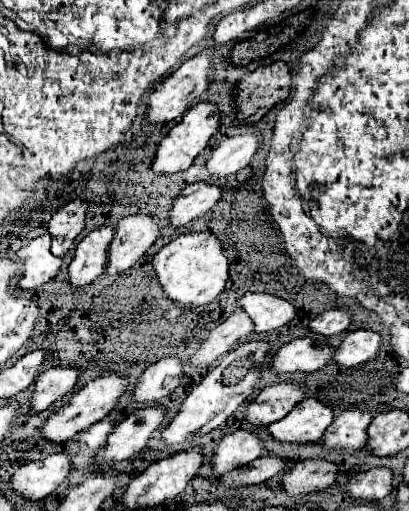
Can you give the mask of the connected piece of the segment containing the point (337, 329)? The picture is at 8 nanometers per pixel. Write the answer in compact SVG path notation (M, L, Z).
M328 310L318 314L308 322L308 330L312 334L322 334L322 336L334 336L342 334L350 326L350 316L342 310Z

